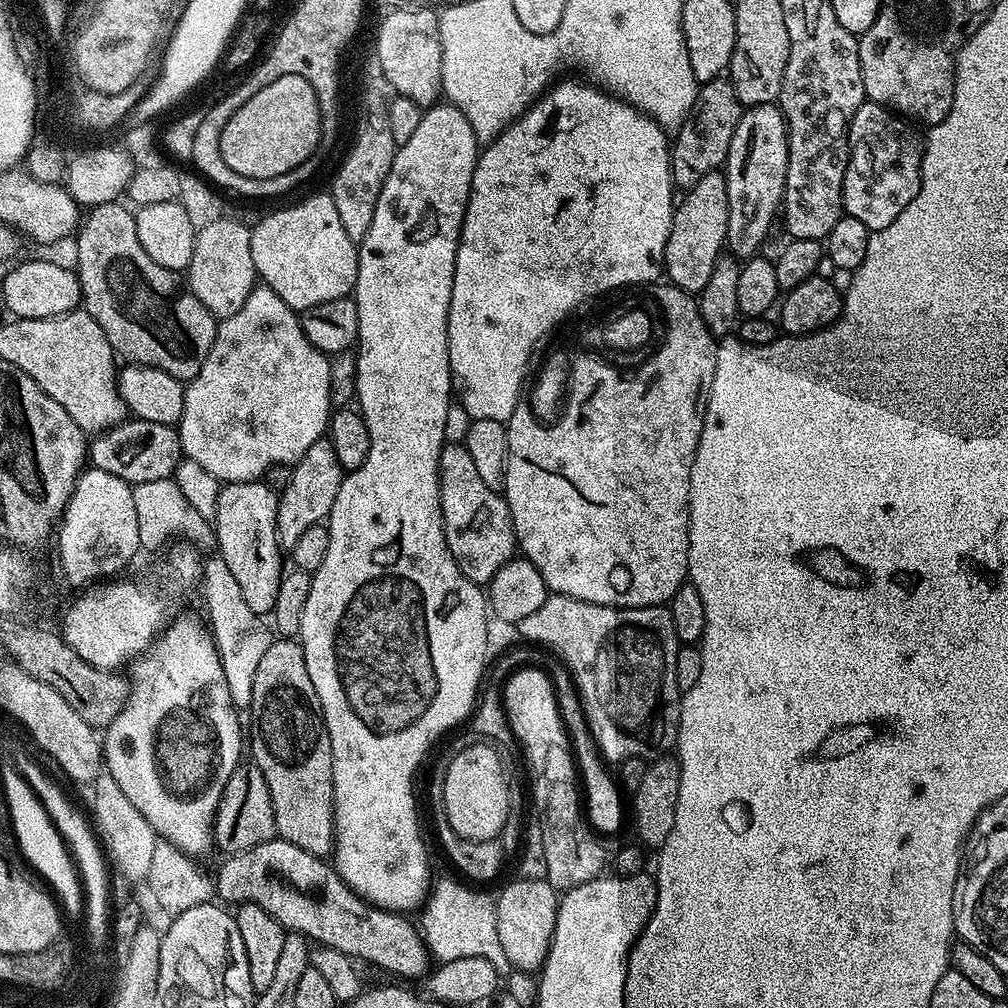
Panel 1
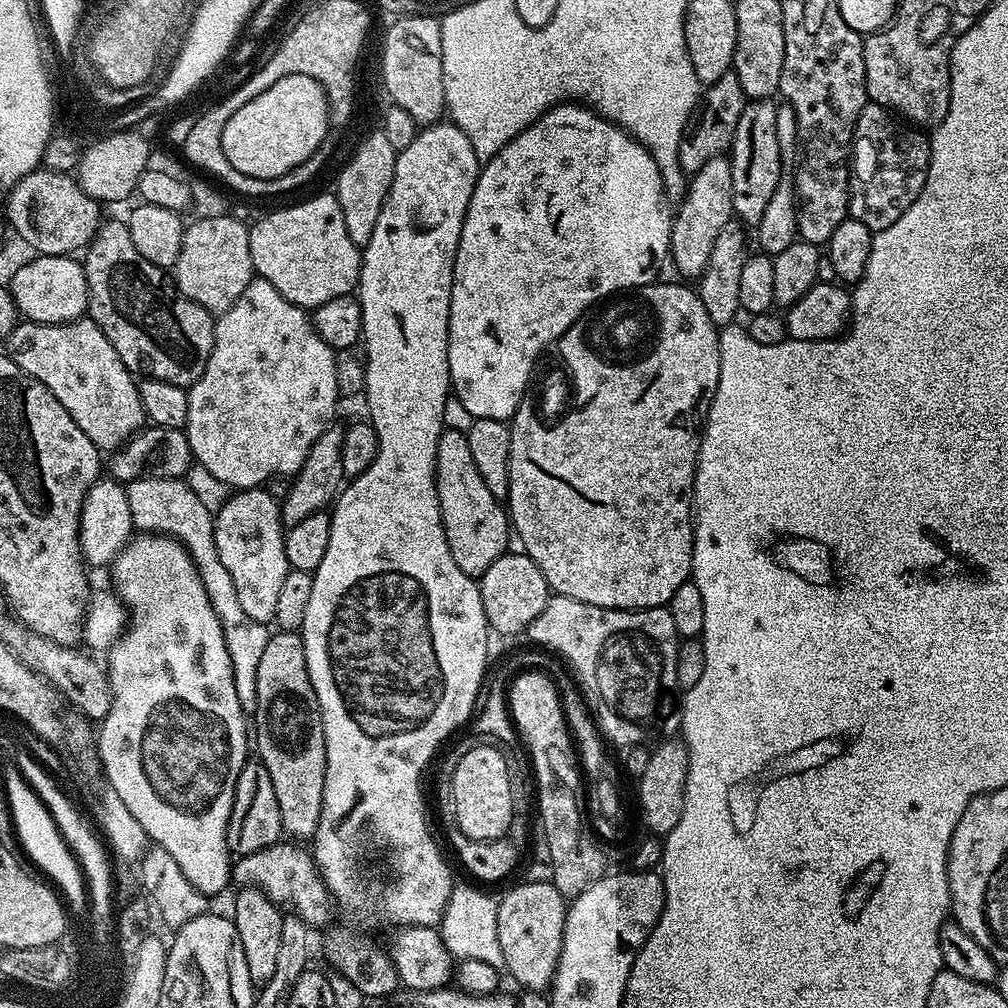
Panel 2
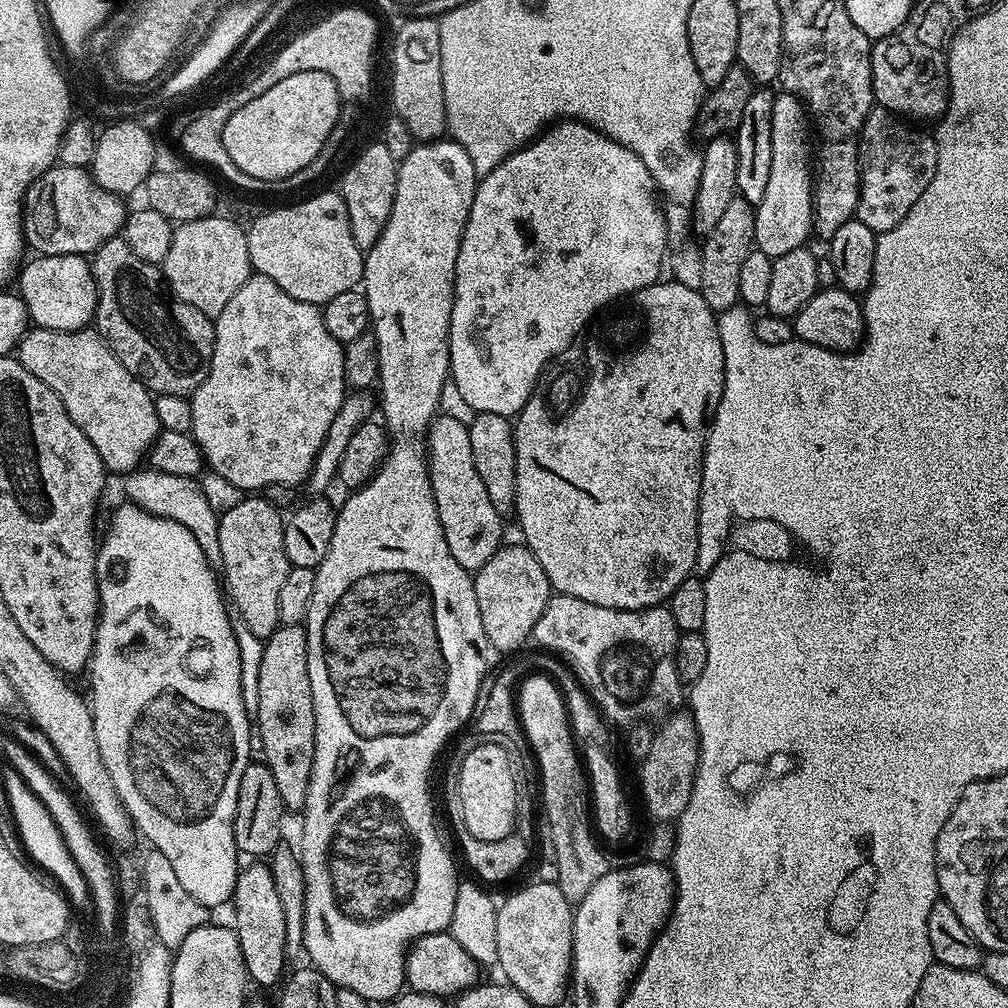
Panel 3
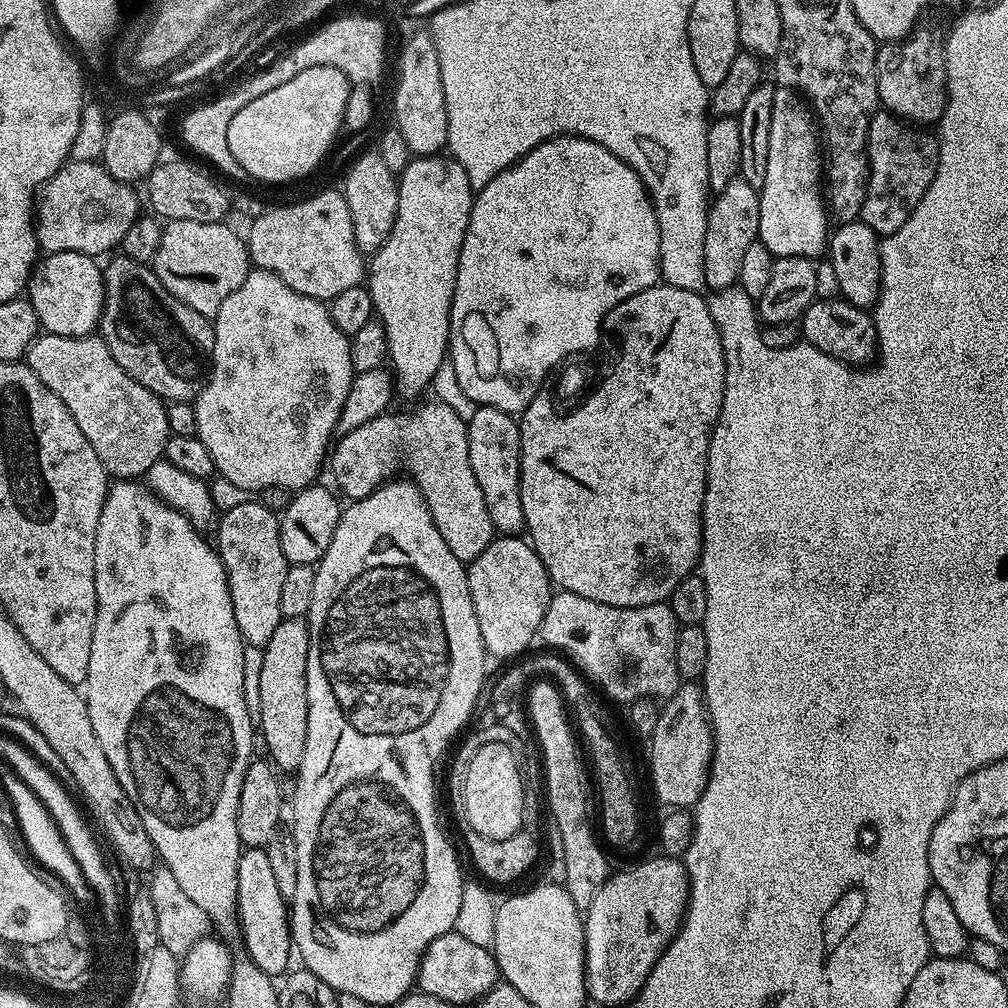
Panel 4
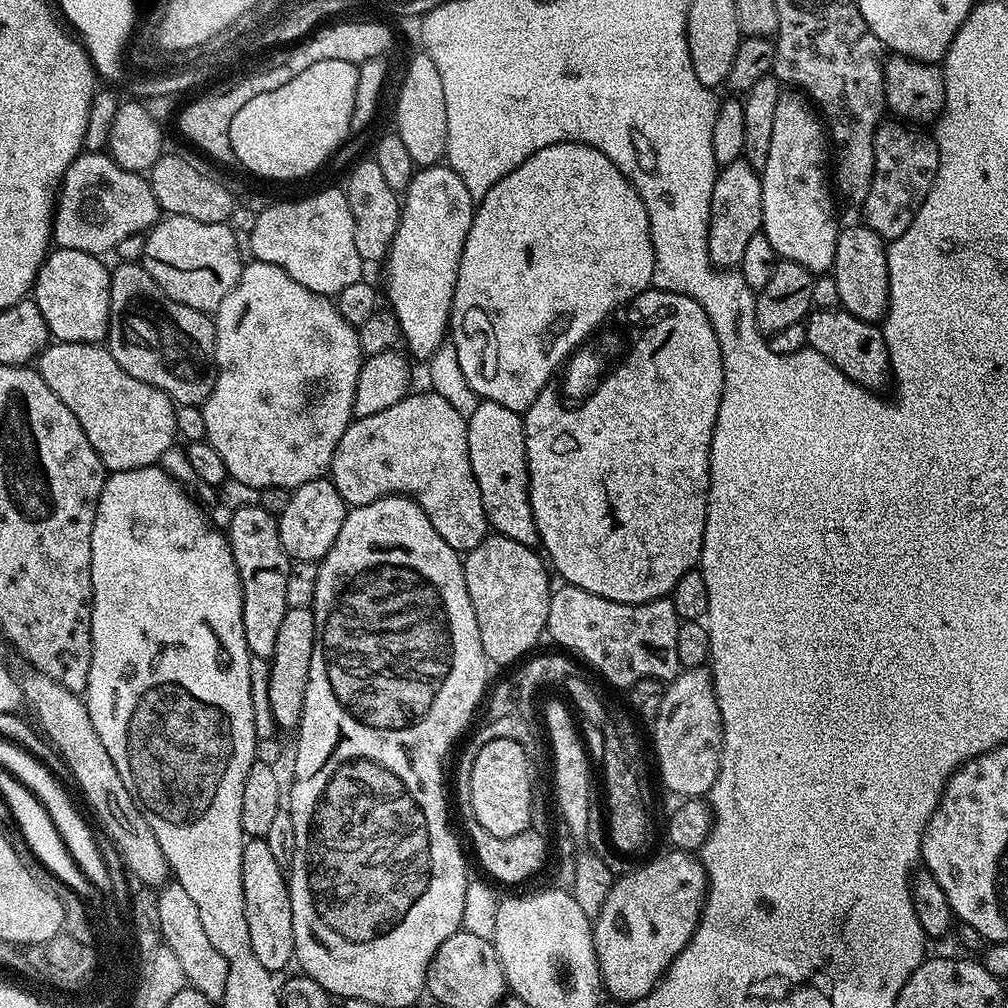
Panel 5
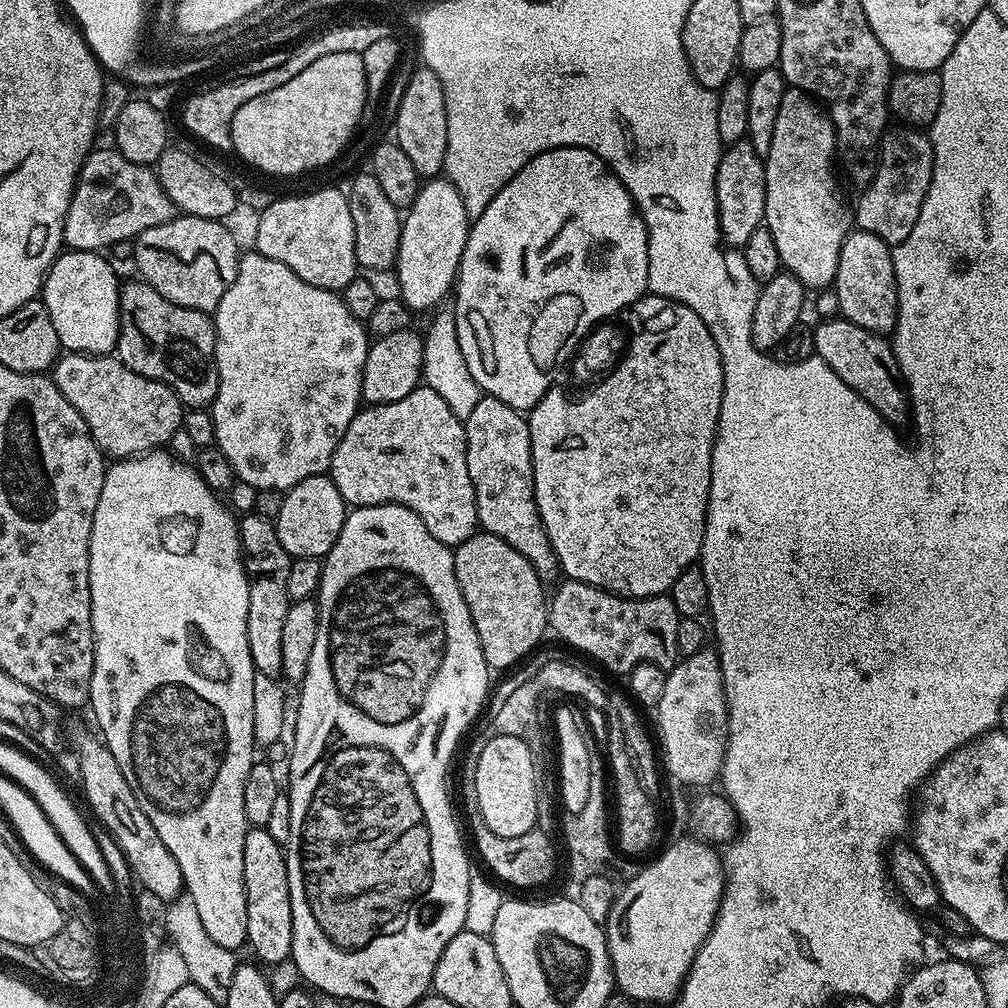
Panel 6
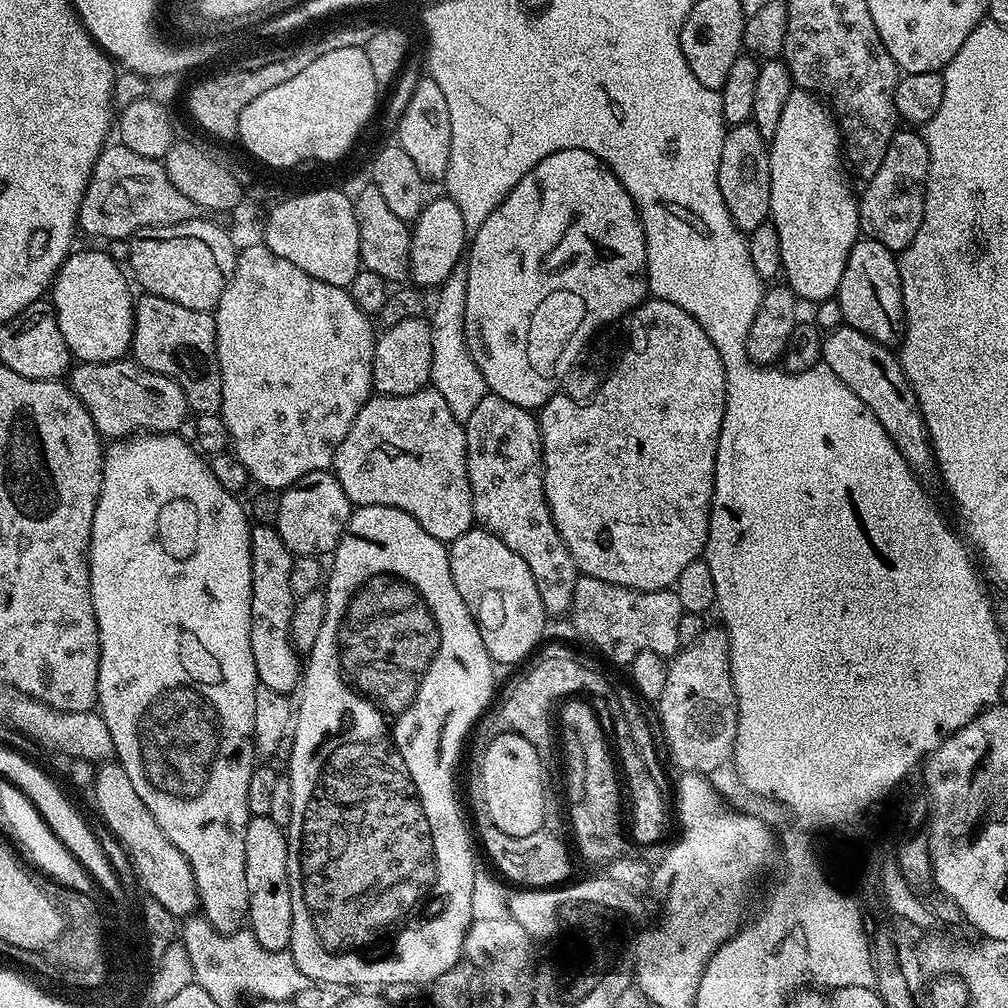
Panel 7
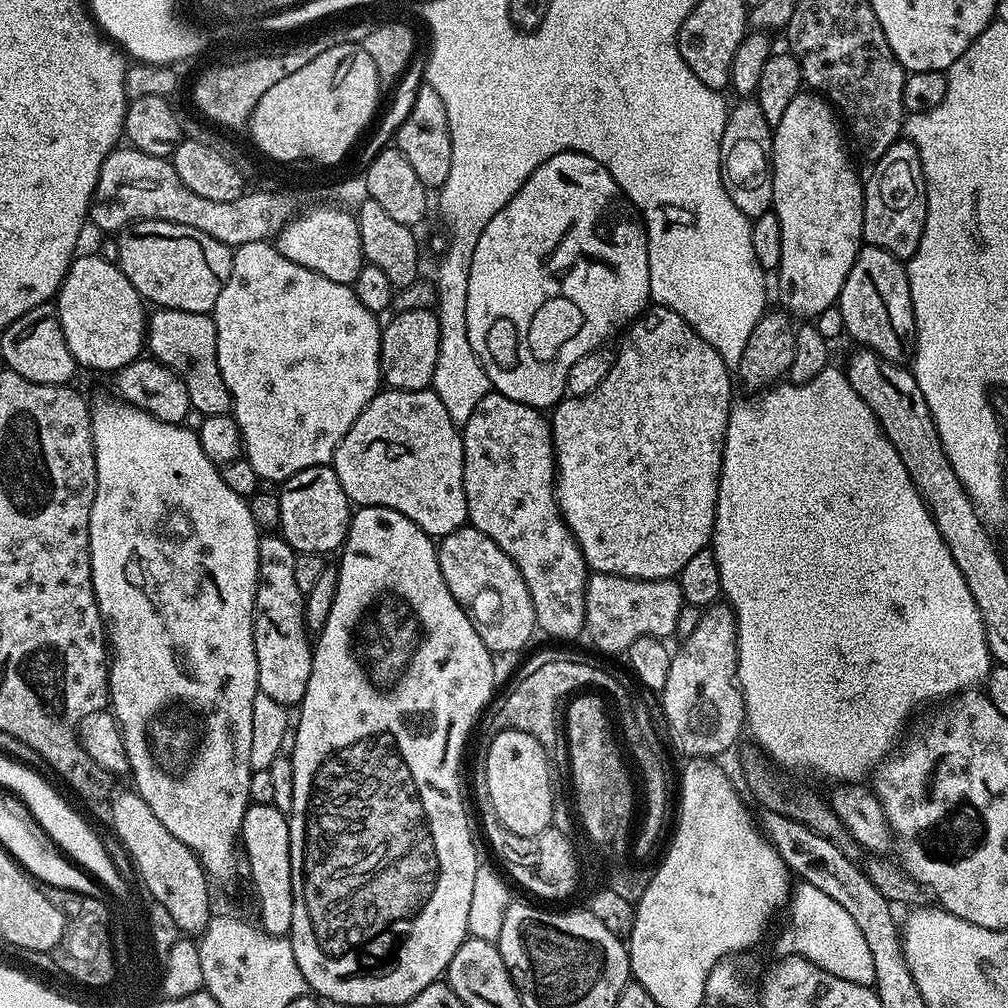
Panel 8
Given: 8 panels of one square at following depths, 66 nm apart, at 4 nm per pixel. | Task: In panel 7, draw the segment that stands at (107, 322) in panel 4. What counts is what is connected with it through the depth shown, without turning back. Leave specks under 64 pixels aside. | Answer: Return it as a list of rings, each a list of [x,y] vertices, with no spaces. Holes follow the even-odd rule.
[[[144,294],[141,297],[141,300],[139,297],[135,301],[132,309],[131,359],[146,370],[178,382],[193,413],[219,413],[222,386],[216,357],[215,315],[212,312],[190,310],[190,306],[178,306],[178,302],[170,302],[161,296]]]

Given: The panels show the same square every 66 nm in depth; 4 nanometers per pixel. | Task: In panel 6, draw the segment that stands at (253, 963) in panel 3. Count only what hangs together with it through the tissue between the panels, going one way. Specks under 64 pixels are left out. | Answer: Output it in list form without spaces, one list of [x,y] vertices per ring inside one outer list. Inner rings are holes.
[[[249,827],[246,842],[242,846],[242,870],[246,886],[247,947],[252,948],[253,954],[257,956],[255,959],[261,965],[277,966],[285,963],[291,957],[294,938],[288,862],[285,849],[274,842],[274,838],[270,838],[267,827]]]

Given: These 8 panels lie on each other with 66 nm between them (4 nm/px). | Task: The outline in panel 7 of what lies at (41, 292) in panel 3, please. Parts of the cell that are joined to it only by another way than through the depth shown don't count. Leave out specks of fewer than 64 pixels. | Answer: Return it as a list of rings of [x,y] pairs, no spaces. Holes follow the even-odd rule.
[[[88,248],[85,252],[79,252],[79,250],[73,251],[64,260],[64,264],[56,271],[56,278],[52,281],[52,286],[50,289],[50,299],[54,310],[56,311],[56,317],[58,318],[58,330],[62,330],[62,338],[66,338],[66,346],[68,351],[72,353],[73,357],[77,361],[83,362],[85,364],[101,364],[102,362],[114,362],[115,360],[123,360],[129,355],[130,349],[132,347],[132,330],[133,330],[133,314],[132,309],[134,307],[134,295],[128,289],[129,277],[126,275],[124,277],[124,272],[121,265],[114,259],[108,256],[107,251],[101,250],[100,252],[96,248]]]

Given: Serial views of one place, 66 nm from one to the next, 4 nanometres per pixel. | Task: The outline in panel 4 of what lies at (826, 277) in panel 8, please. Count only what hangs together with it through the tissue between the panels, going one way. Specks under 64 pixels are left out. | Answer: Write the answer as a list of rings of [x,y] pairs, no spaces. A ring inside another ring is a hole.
[[[777,87],[774,94],[774,110],[770,110],[766,182],[758,191],[758,240],[772,252],[773,257],[798,255],[816,258],[825,251],[830,227],[826,219],[826,200],[822,195],[822,144],[805,97],[791,88]]]

